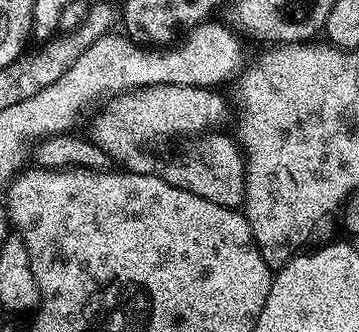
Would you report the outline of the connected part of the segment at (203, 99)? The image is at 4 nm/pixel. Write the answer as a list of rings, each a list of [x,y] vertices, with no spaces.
[[[158,84],[131,90],[112,100],[96,120],[94,141],[113,163],[121,162],[129,174],[151,174],[152,146],[171,138],[192,140],[215,131],[224,118],[224,98],[216,88],[187,87],[184,84]]]

